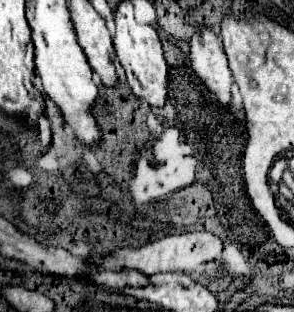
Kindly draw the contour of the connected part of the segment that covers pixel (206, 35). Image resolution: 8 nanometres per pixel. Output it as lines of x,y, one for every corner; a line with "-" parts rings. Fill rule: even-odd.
202,27
190,39
190,59
194,73
206,83
206,87
216,95
222,105
230,103
230,87
232,87
232,71
228,69
226,53
220,45
220,37

